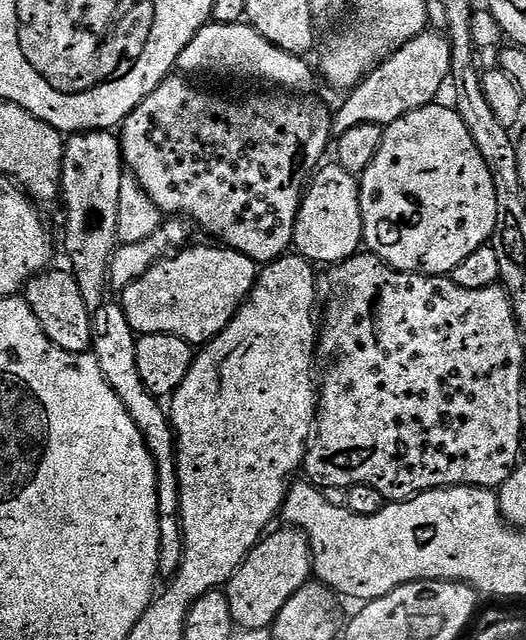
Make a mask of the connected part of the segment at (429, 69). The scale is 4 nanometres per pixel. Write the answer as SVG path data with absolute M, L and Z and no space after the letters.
M425 32L409 44L397 48L373 72L369 72L346 95L341 108L332 115L331 131L334 137L344 135L359 124L373 123L384 128L395 123L401 116L417 108L425 108L448 85L451 77L451 40L443 32Z

